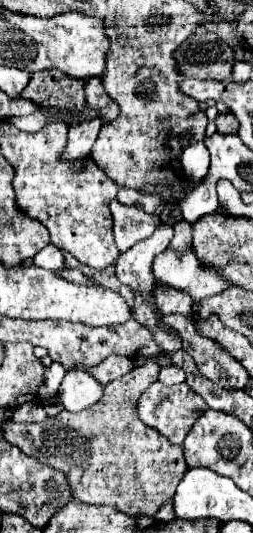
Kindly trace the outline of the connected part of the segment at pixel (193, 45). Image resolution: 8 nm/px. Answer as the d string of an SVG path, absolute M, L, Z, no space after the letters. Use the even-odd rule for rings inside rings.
M192 34L176 52L176 70L186 78L198 80L232 80L234 50L216 34Z

